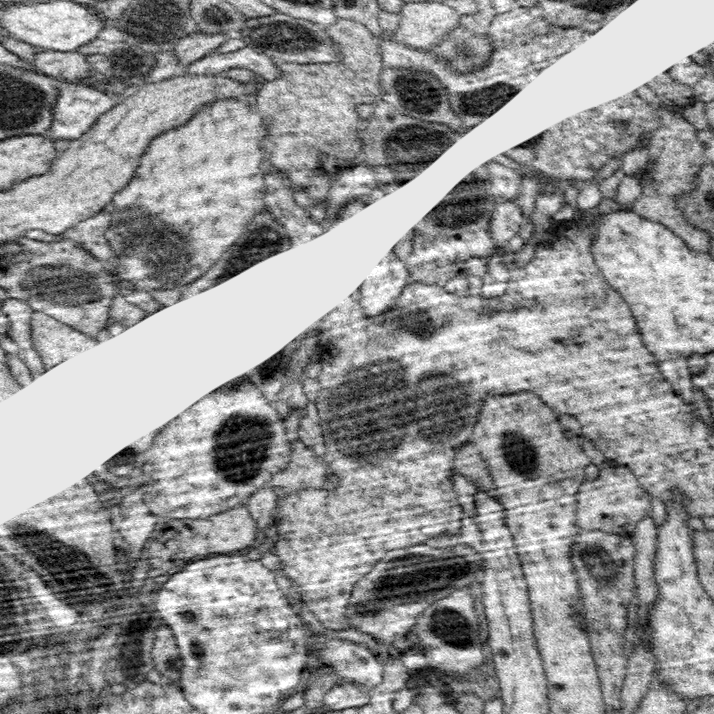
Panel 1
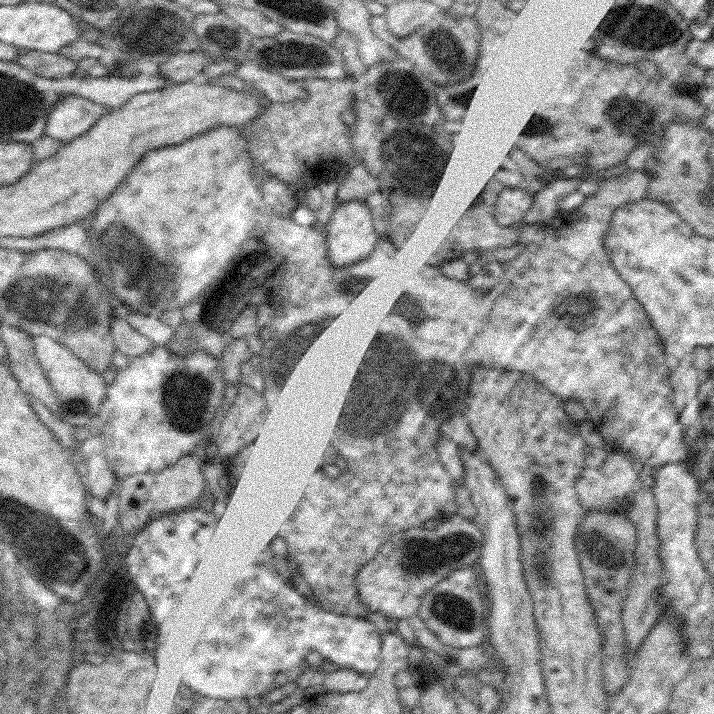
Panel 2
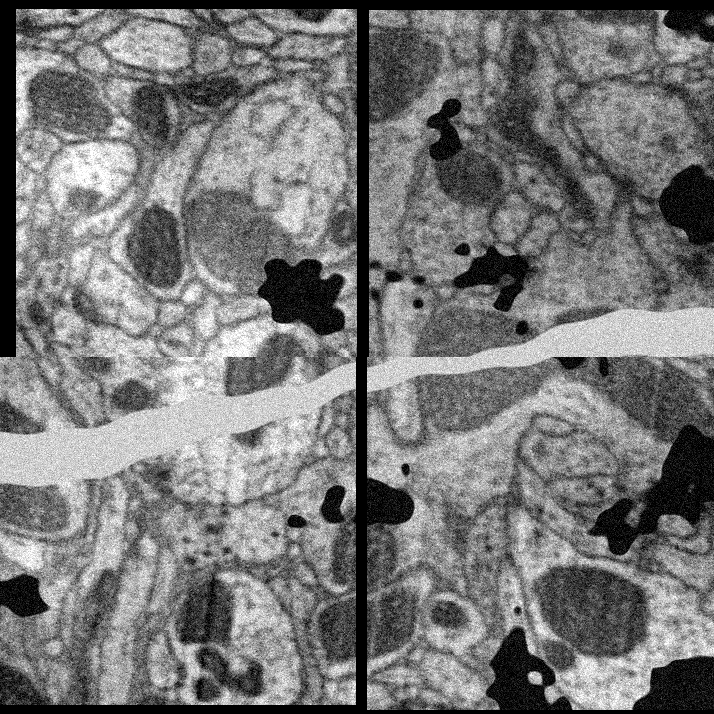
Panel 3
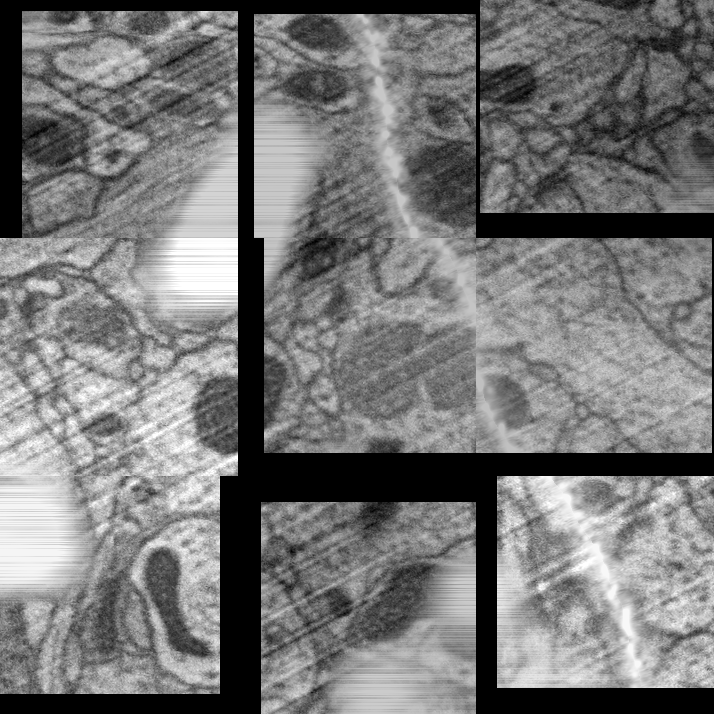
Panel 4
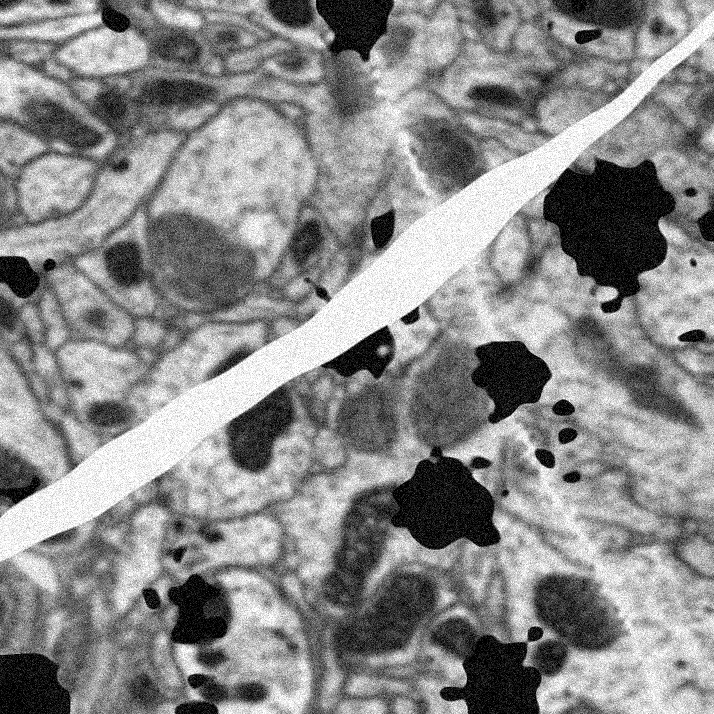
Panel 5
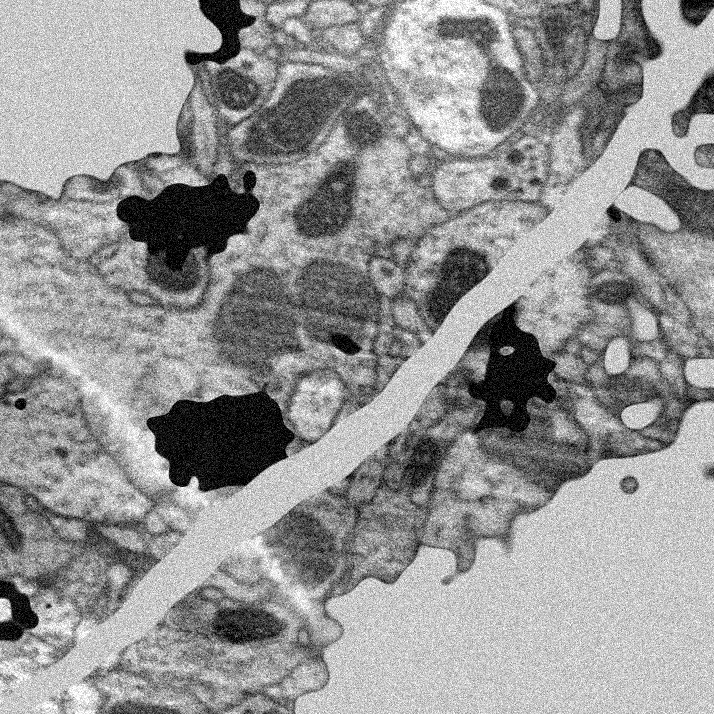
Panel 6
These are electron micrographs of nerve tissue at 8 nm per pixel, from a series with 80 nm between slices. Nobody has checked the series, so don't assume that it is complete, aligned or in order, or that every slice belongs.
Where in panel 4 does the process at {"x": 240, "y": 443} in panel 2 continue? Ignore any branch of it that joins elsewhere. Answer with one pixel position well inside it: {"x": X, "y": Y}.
{"x": 315, "y": 425}

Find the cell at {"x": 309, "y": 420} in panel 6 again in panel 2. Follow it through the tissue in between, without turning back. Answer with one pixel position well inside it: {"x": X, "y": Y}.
{"x": 352, "y": 239}

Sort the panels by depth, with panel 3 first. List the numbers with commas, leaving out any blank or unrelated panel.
3, 5, 6, 4, 1, 2

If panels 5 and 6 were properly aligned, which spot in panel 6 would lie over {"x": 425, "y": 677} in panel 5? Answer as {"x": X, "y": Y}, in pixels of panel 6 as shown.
{"x": 263, "y": 46}

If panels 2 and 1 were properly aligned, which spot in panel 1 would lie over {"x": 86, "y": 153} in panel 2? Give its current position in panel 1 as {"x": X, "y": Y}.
{"x": 94, "y": 146}

